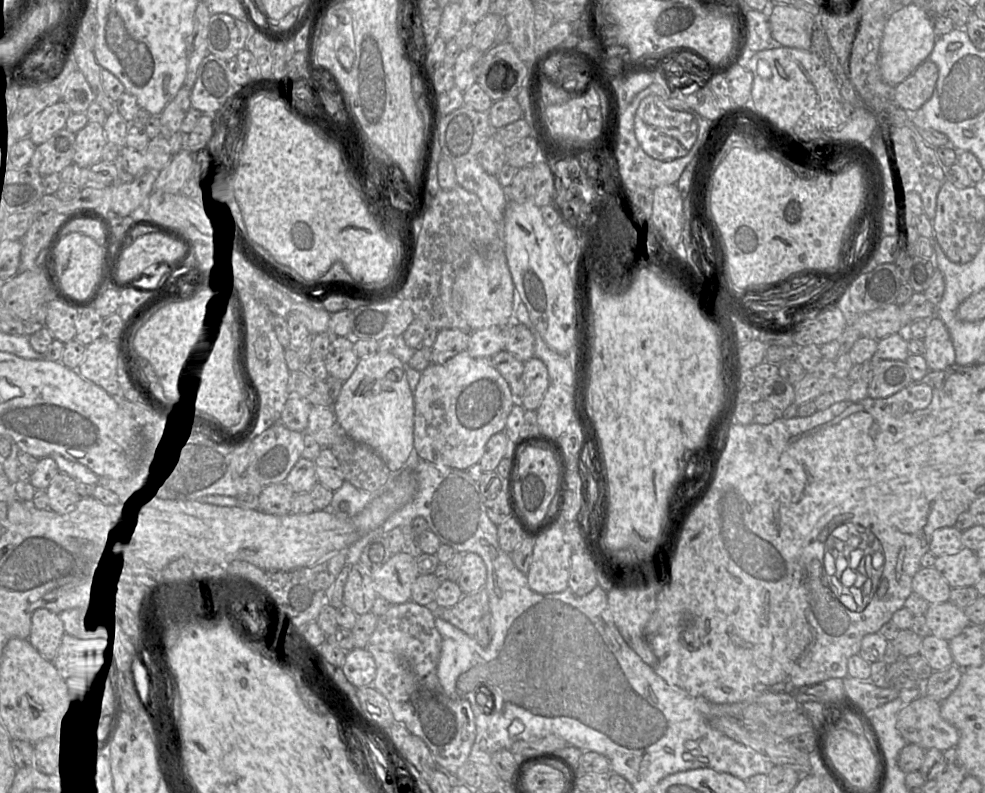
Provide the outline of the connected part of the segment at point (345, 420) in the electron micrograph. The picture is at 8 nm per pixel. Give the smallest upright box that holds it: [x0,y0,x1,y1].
[332,351,414,473]

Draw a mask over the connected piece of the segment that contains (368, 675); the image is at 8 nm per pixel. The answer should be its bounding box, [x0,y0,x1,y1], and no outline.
[342,648,376,688]

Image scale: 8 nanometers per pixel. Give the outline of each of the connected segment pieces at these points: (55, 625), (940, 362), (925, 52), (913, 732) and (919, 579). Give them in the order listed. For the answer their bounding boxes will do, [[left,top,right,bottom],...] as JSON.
[[27,608,64,660],[924,316,955,371],[879,4,936,86],[896,697,960,750],[911,567,951,604]]

